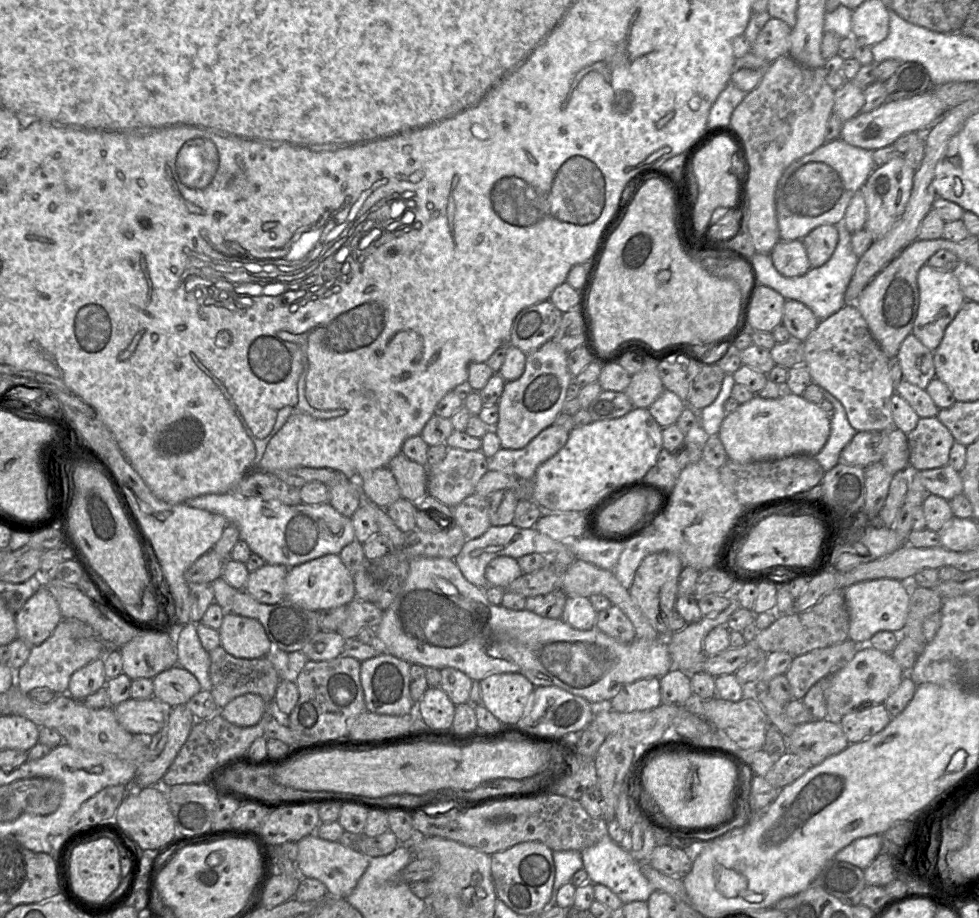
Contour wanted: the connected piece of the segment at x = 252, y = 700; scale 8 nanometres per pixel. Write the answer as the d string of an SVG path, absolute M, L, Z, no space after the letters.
M251 693L234 698L219 710L225 720L241 727L256 725L264 712L266 712L264 700L259 695Z

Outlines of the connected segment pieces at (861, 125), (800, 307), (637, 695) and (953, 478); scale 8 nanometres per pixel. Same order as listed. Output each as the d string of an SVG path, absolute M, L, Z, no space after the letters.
M929 90L909 99L885 102L870 112L860 112L843 123L840 138L846 143L874 151L893 145L906 133L925 133L946 111L946 104Z
M796 300L785 301L781 324L793 339L805 341L818 323L818 318L806 305Z
M651 677L624 685L608 708L617 712L629 713L656 708L662 704L660 678Z
M949 465L935 469L911 472L918 473L919 479L928 494L934 494L950 501L963 492L963 483L960 473Z

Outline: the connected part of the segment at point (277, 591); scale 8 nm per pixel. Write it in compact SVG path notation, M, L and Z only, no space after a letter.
M265 563L249 573L244 591L263 604L276 604L285 599L286 576L289 568Z

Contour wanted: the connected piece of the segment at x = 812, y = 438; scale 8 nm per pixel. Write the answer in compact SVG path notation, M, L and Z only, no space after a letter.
M786 383L783 394L776 399L765 399L755 395L751 400L742 403L738 408L727 413L718 433L727 457L738 463L750 463L762 460L776 460L793 455L815 456L824 447L830 435L830 419L820 408L802 396L795 395L786 390Z

